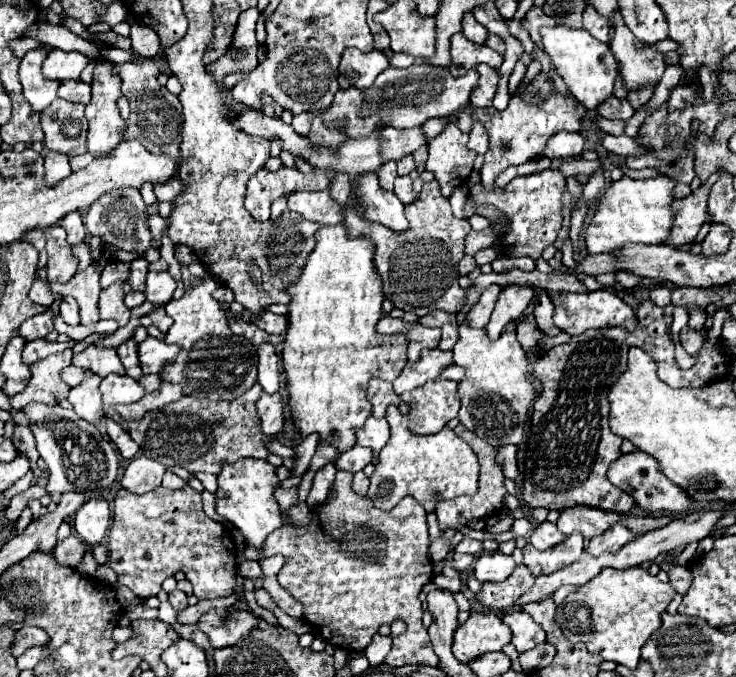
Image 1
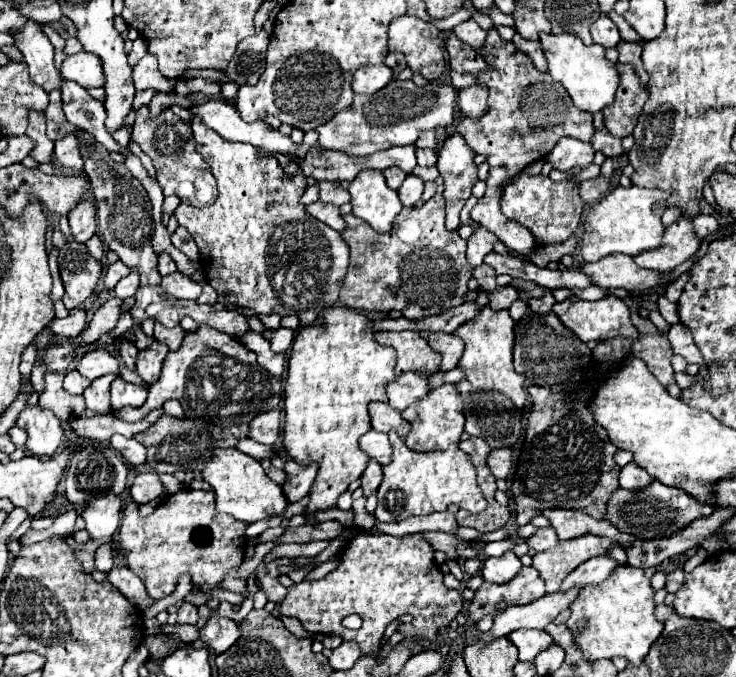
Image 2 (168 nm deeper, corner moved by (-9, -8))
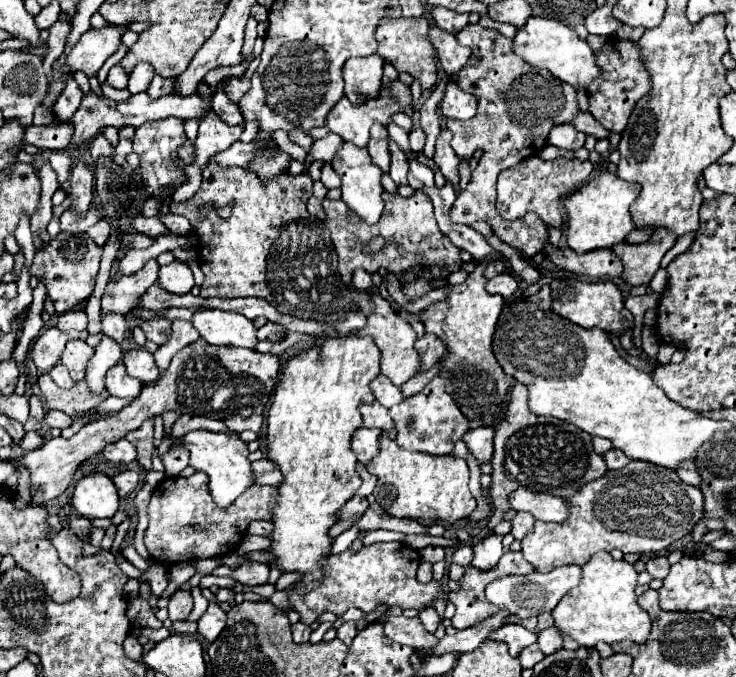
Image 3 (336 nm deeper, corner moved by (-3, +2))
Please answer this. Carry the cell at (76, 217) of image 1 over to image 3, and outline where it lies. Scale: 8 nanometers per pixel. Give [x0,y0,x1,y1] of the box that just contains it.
[70,162,94,210]

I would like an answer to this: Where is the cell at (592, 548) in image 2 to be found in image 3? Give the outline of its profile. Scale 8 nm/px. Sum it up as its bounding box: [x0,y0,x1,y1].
[522,460,704,572]

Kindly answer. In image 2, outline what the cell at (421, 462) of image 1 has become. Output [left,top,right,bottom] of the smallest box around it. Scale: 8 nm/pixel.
[374,430,488,522]

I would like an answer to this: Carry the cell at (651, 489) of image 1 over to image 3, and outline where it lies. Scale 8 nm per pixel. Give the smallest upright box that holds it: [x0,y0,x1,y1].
[602,448,628,470]

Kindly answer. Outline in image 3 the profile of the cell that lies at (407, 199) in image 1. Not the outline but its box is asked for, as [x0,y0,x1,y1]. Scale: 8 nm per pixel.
[390,140,408,184]

